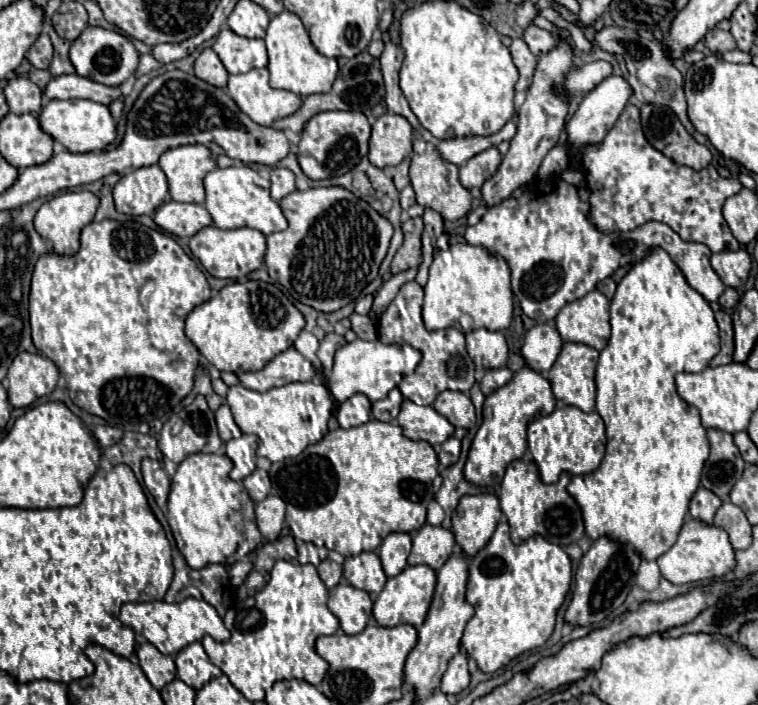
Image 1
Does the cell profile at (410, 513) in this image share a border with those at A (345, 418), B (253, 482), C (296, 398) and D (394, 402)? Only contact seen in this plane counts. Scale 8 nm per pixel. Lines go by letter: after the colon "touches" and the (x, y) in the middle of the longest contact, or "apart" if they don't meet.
A: touches (355, 426)
B: touches (271, 481)
C: touches (303, 449)
D: touches (382, 420)

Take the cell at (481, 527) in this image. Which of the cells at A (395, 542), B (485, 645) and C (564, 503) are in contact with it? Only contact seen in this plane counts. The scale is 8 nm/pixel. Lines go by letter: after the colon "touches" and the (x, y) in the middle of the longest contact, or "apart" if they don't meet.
A: apart
B: touches (487, 541)
C: touches (500, 508)

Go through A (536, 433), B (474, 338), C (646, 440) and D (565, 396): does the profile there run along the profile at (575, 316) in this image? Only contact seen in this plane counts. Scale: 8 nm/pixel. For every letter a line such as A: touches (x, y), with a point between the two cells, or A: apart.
A: apart
B: apart
C: touches (609, 326)
D: touches (583, 344)

